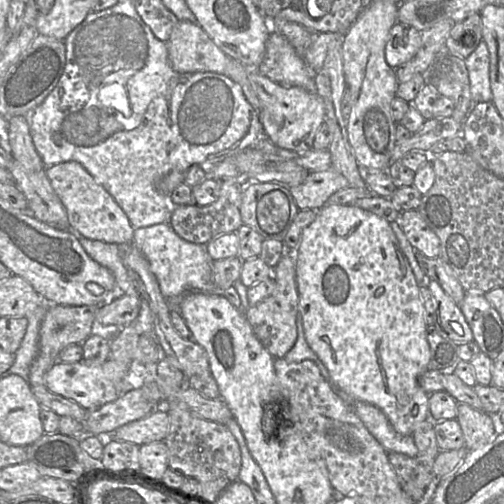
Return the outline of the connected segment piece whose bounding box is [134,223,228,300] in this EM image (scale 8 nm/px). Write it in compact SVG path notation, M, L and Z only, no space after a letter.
M167 223L156 224L134 230L134 245L149 262L162 295L169 300L177 300L184 293L200 291L227 296L228 289L221 289L212 280L213 260L206 245L188 242L175 233Z

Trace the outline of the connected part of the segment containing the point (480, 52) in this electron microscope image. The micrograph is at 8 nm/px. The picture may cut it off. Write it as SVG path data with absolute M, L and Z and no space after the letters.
M481 41L477 48L465 58L465 65L468 70L472 101L474 103L491 101L490 55L484 41Z

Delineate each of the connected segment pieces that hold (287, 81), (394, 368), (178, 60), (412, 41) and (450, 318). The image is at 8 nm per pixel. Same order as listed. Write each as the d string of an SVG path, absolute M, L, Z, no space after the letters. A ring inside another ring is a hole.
M271 32L266 42L266 52L257 70L270 80L284 86L300 87L316 92L314 73L302 58L278 32Z
M326 204L301 233L296 283L305 339L328 369L333 385L354 400L378 407L402 435L411 436L419 423L431 419L430 394L418 383L418 378L430 369L425 308L420 286L390 222L354 204Z
M181 20L167 41L169 62L181 74L214 72L226 75L232 59L227 56L198 24Z
M397 22L389 32L385 46L385 59L390 67L397 68L410 61L420 46L420 32L412 26Z
M433 279L427 286L439 303L439 323L447 337L456 343L473 341L472 330L459 304L450 297Z

